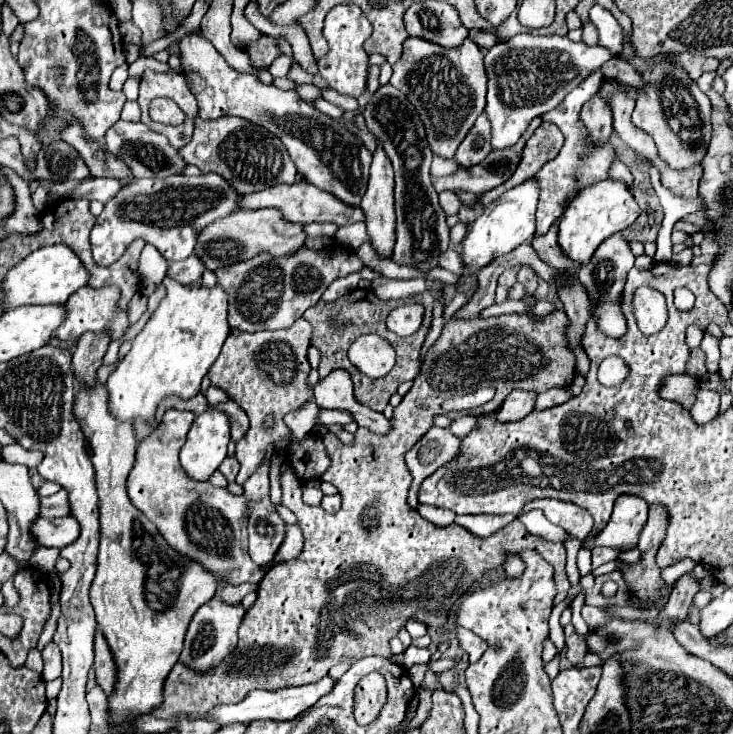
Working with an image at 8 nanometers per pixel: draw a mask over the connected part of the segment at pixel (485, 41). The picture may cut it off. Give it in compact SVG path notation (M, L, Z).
M470 31L470 39L482 49L490 49L490 47L496 45L496 39L486 31Z

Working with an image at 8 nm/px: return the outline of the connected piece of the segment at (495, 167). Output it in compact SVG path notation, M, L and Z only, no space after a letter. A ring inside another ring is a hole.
M541 117L534 118L526 133L520 137L520 141L514 147L502 149L502 151L492 151L480 165L474 165L472 169L458 169L458 173L450 177L432 177L434 189L440 191L472 191L472 193L486 193L498 185L502 185L516 169L516 165L522 159L522 149L530 135L540 127L543 120Z

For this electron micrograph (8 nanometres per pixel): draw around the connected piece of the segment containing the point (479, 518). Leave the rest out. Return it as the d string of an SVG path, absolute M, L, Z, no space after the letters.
M460 515L454 519L454 523L458 523L460 527L464 527L466 531L470 531L480 539L492 537L502 527L506 527L506 523L512 523L512 521L514 521L514 515Z

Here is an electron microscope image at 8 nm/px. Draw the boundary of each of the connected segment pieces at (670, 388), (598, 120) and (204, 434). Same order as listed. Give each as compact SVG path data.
M666 375L662 379L660 396L676 401L686 409L692 407L694 397L698 393L698 379L690 375Z
M596 93L590 101L586 101L582 105L580 111L580 119L586 125L586 129L590 131L590 141L598 145L604 145L612 133L612 109L608 105L608 101L604 97L600 97L600 93Z
M204 411L198 415L188 431L188 439L180 451L180 465L188 473L190 479L208 481L210 475L218 469L218 465L226 457L226 447L230 443L230 421L222 411Z

